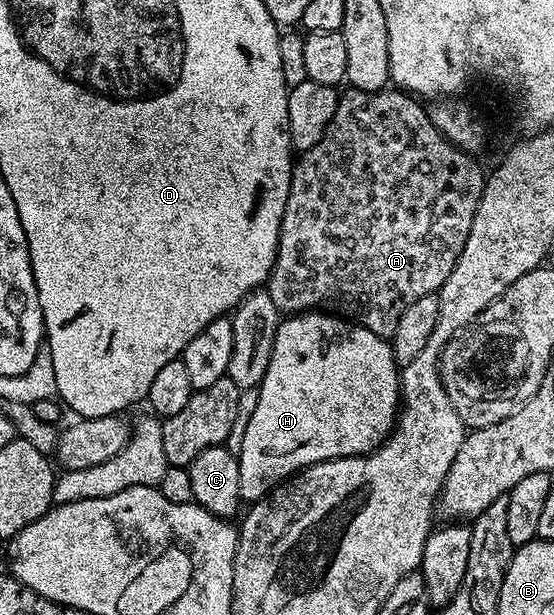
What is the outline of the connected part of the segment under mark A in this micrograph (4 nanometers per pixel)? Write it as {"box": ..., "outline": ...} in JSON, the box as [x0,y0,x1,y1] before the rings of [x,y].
{"box":[269,88,484,340],"outline":[[[353,88],[347,91],[347,94],[343,93],[339,97],[336,116],[332,116],[325,134],[312,148],[301,151],[299,158],[302,159],[293,163],[288,204],[284,208],[280,224],[278,251],[270,273],[269,285],[298,286],[299,311],[314,312],[321,308],[326,312],[337,312],[341,317],[368,328],[368,332],[376,332],[376,336],[388,340],[396,332],[396,324],[400,316],[404,316],[404,310],[422,296],[437,295],[444,280],[448,280],[448,272],[452,272],[464,248],[464,240],[468,240],[468,232],[472,232],[472,220],[476,216],[484,185],[484,170],[482,174],[481,168],[470,159],[473,157],[467,151],[454,146],[438,131],[436,124],[432,124],[427,107],[417,97],[397,88],[378,90],[374,94]]]}

